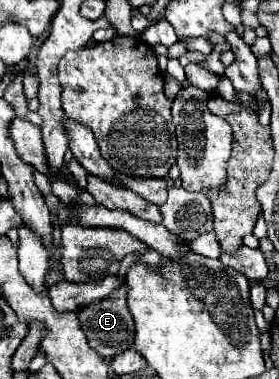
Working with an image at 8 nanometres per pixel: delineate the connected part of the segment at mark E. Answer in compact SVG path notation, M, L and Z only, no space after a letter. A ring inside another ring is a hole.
M120 289L120 295L104 297L92 301L78 311L80 325L88 337L90 347L104 359L132 347L134 341L134 321L126 307L126 291Z

